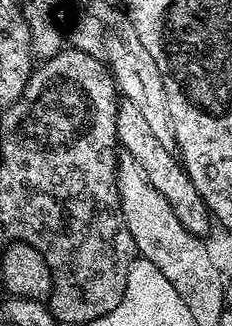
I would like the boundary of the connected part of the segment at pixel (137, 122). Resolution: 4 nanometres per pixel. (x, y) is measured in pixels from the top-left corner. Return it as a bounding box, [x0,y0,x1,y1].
[116,99,212,237]

